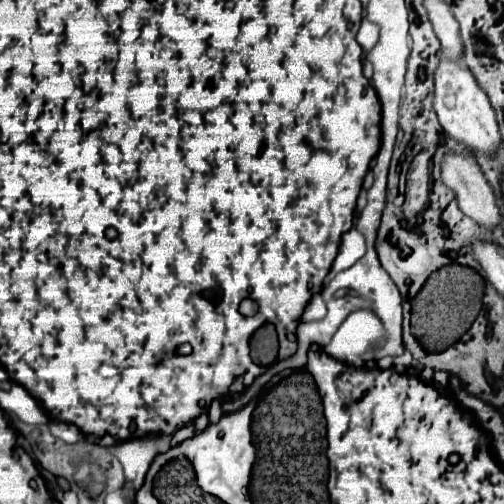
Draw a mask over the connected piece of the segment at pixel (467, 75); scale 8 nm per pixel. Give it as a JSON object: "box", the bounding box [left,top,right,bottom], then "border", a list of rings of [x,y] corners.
{"box":[434,59,500,153],"border":[[[442,59],[434,73],[434,111],[442,129],[462,143],[468,151],[478,153],[496,153],[500,147],[500,131],[496,129],[496,113],[492,113],[492,105],[486,93],[476,83],[470,69],[460,61]]]}

